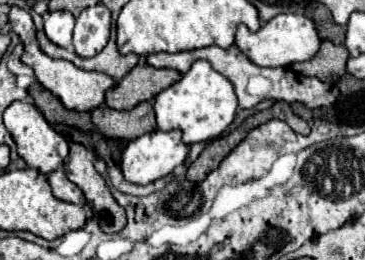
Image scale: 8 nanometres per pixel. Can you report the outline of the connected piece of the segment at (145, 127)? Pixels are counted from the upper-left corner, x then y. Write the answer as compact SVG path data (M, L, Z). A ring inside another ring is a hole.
M147 101L139 103L135 109L129 111L117 111L109 109L107 105L101 105L91 111L91 119L97 131L109 139L133 141L135 137L141 137L143 133L151 133L157 129L153 105Z

